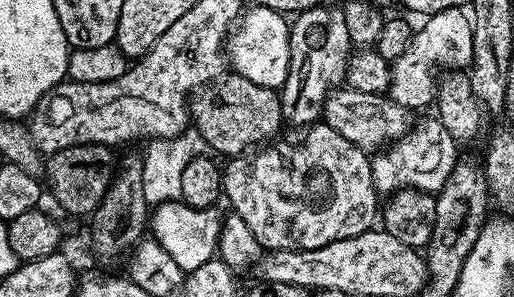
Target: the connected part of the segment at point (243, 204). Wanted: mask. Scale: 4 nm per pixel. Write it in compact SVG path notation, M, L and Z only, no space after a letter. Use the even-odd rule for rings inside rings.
M324 122L307 127L304 135L306 137L299 144L282 144L279 148L266 146L258 150L263 152L255 151L253 154L233 157L227 163L230 165L225 165L222 177L225 199L230 199L229 207L232 211L240 214L244 222L248 222L248 230L256 234L263 249L316 250L317 247L326 246L338 239L352 238L353 235L366 232L375 223L373 220L376 220L380 196L374 187L371 157L348 142L348 138L336 134L336 130Z

